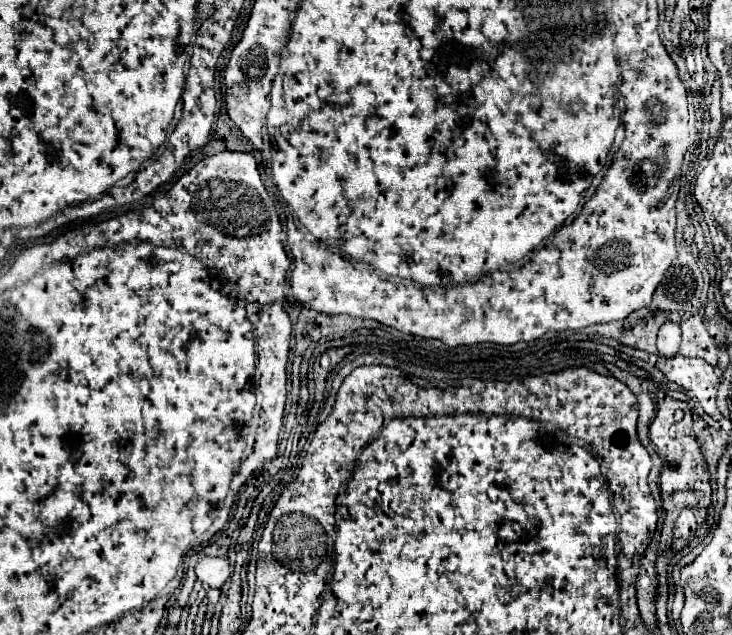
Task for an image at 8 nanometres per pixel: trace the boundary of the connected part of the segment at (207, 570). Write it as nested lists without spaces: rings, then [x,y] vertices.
[[[202,558],[196,564],[196,576],[210,588],[222,588],[230,576],[228,560],[224,558]]]

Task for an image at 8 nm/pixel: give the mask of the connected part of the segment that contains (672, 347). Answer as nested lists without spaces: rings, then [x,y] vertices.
[[[666,322],[658,332],[658,354],[664,358],[676,356],[680,348],[680,328],[674,322]]]

